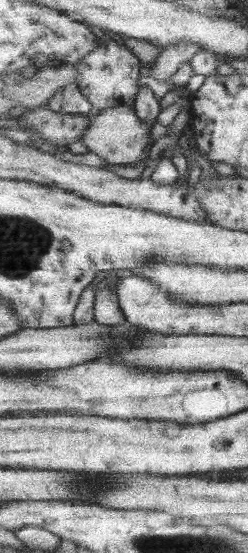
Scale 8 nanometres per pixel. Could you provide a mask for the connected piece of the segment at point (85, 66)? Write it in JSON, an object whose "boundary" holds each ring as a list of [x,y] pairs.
{"boundary":[[[99,40],[99,44],[100,47],[94,49],[85,60],[73,65],[77,85],[92,102],[94,111],[120,105],[133,106],[140,86],[137,81],[143,73],[139,57],[129,47],[124,48],[112,40]]]}

